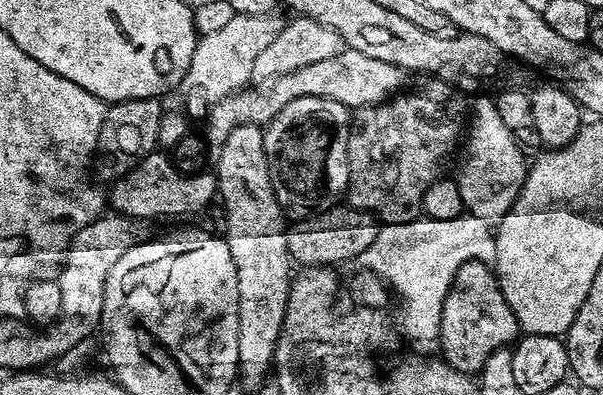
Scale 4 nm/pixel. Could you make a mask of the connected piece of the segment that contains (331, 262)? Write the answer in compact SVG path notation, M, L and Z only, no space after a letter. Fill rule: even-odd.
M340 203L332 209L324 209L314 217L299 219L287 230L287 246L292 262L299 267L339 267L342 261L354 262L377 239L380 222L371 213L352 209L350 204Z

